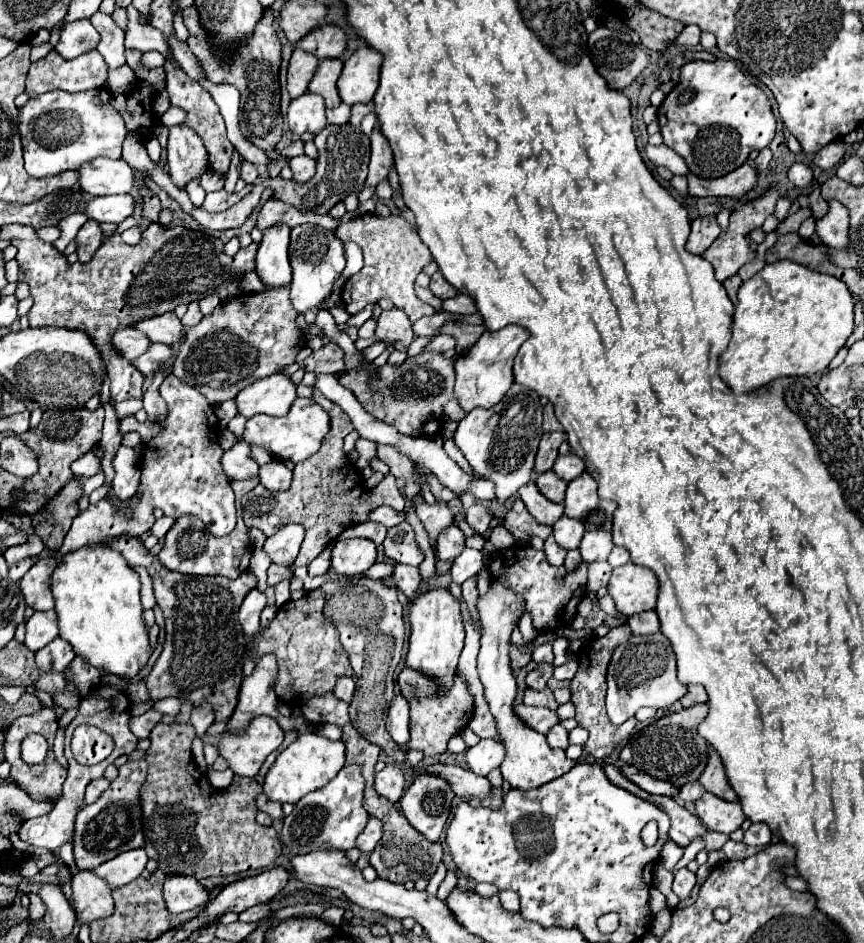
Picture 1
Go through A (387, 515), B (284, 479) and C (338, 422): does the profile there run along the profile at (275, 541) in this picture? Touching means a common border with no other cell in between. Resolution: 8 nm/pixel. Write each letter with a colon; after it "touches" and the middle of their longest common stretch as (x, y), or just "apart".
A: apart
B: apart
C: touches (303, 535)

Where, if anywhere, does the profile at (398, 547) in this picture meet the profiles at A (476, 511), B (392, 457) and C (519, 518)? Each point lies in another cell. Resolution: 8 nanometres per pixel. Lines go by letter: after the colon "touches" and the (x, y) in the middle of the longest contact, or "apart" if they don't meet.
A: apart
B: apart
C: apart

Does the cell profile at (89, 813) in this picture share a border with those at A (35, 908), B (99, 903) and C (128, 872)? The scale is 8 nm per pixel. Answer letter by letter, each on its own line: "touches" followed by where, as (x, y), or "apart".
A: apart
B: touches (85, 869)
C: touches (118, 855)

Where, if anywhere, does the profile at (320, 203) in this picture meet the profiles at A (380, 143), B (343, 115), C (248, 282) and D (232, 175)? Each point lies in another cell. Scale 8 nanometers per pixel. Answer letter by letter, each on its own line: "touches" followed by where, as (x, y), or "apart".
A: touches (369, 160)
B: touches (338, 124)
C: apart
D: apart

